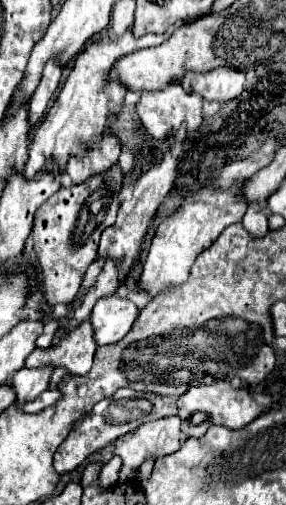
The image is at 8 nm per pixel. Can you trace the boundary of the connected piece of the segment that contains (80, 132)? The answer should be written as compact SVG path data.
M182 23L170 27L164 35L134 37L132 31L126 31L126 35L120 37L120 39L90 43L78 55L70 77L66 79L60 95L54 101L54 107L48 111L46 119L40 123L40 127L34 133L28 163L26 163L26 169L24 169L24 177L26 179L36 177L36 173L40 173L46 165L56 165L64 173L70 157L84 157L94 145L98 145L104 131L108 131L108 123L118 117L122 103L124 103L124 95L126 95L126 89L120 83L108 83L106 81L106 75L112 69L114 61L128 55L128 53L134 53L138 49L164 43L172 35L172 31L180 25Z

